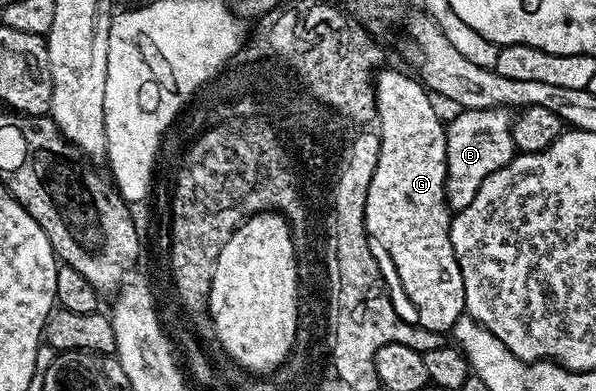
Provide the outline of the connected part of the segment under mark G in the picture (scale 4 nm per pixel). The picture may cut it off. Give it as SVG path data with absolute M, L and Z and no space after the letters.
M386 67L374 81L380 153L371 186L368 187L366 231L369 240L390 256L394 273L402 284L402 293L414 308L416 325L446 335L453 330L456 322L463 320L466 313L464 275L460 275L460 263L456 259L456 251L452 251L450 238L452 209L446 206L446 125L426 86L421 80L411 77L398 69Z

